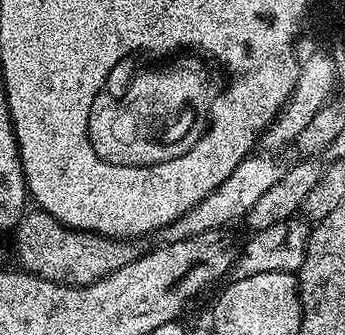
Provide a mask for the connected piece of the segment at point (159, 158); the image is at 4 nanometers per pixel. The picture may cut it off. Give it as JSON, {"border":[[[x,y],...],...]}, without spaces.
{"border":[[[180,55],[172,60],[176,59],[161,69],[138,74],[121,97],[102,91],[94,99],[88,123],[98,138],[92,146],[102,160],[126,167],[157,165],[190,151],[198,143],[210,120],[208,73],[199,56]]]}

